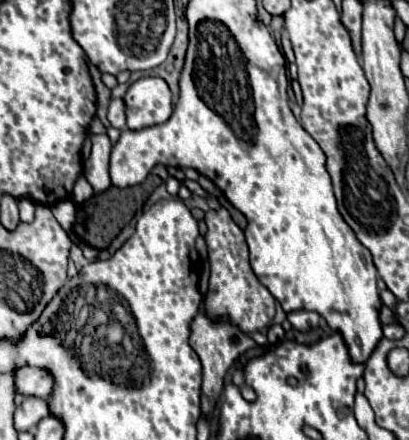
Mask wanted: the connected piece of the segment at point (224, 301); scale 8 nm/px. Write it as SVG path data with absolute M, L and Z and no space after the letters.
M225 208L209 210L205 214L205 222L209 226L205 242L209 246L209 262L211 262L211 278L209 278L209 292L205 296L205 310L209 310L209 314L229 314L229 318L233 318L233 322L237 322L237 326L241 326L241 330L245 330L247 334L269 326L275 316L275 298L257 280L257 276L249 266L249 250L243 230L231 220Z

